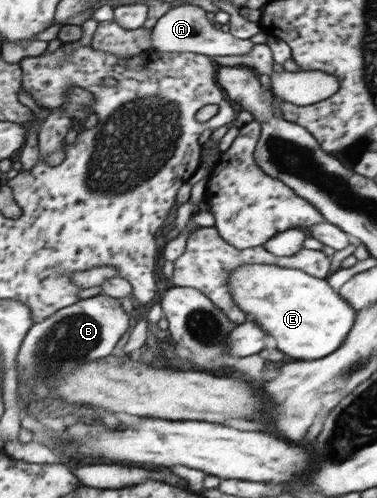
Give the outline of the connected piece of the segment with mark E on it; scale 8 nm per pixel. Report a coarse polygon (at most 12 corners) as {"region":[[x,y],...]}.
{"region":[[245,265],[238,307],[292,358],[332,355],[356,309],[326,279]]}

